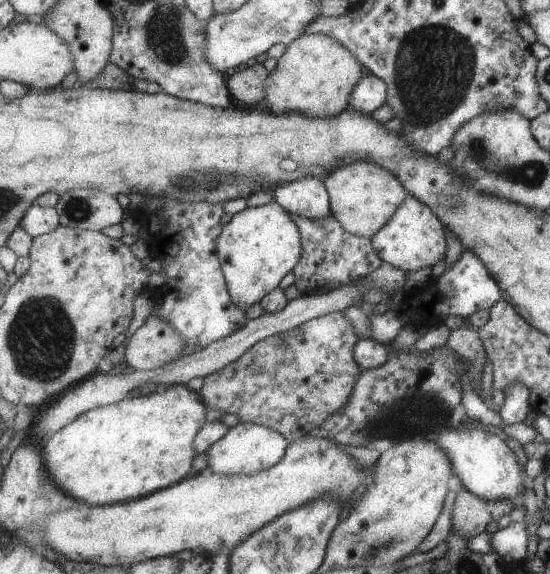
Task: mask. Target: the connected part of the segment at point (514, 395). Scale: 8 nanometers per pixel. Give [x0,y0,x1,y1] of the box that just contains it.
[500,382,531,426]

